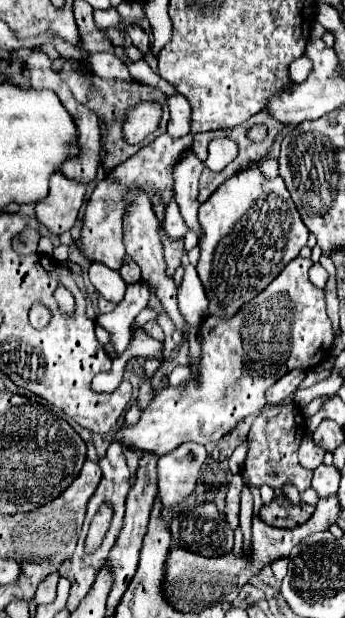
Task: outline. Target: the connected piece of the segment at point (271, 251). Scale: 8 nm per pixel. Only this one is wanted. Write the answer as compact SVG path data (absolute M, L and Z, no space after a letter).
M260 163L226 179L212 197L200 205L200 225L204 237L200 241L196 271L210 301L210 315L216 317L230 317L254 299L278 277L290 259L298 257L298 251L308 241L308 229L282 177L264 179Z

